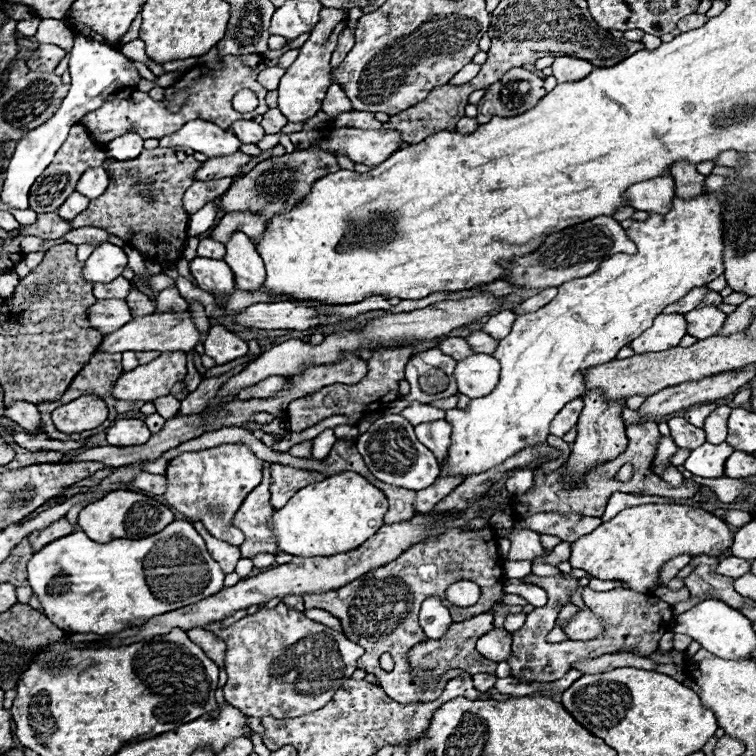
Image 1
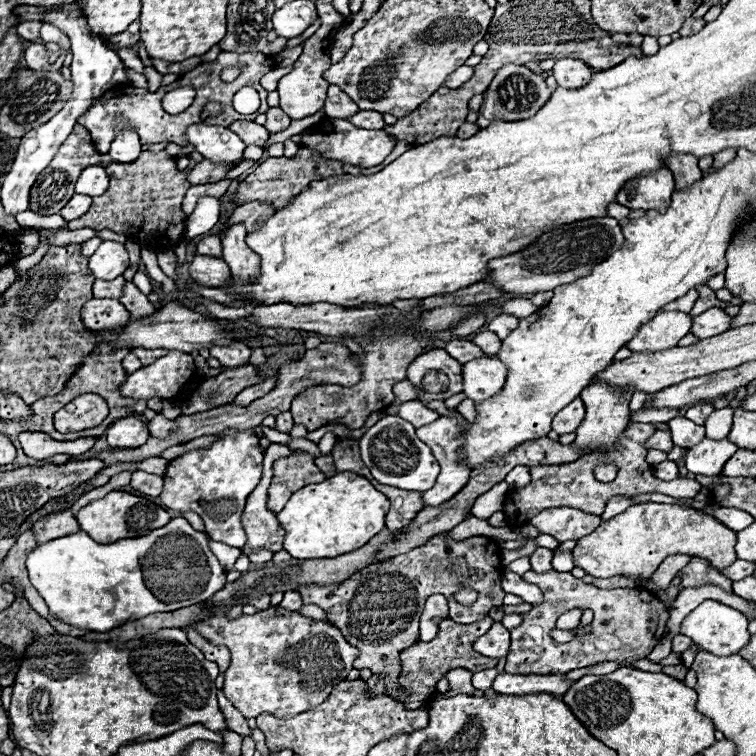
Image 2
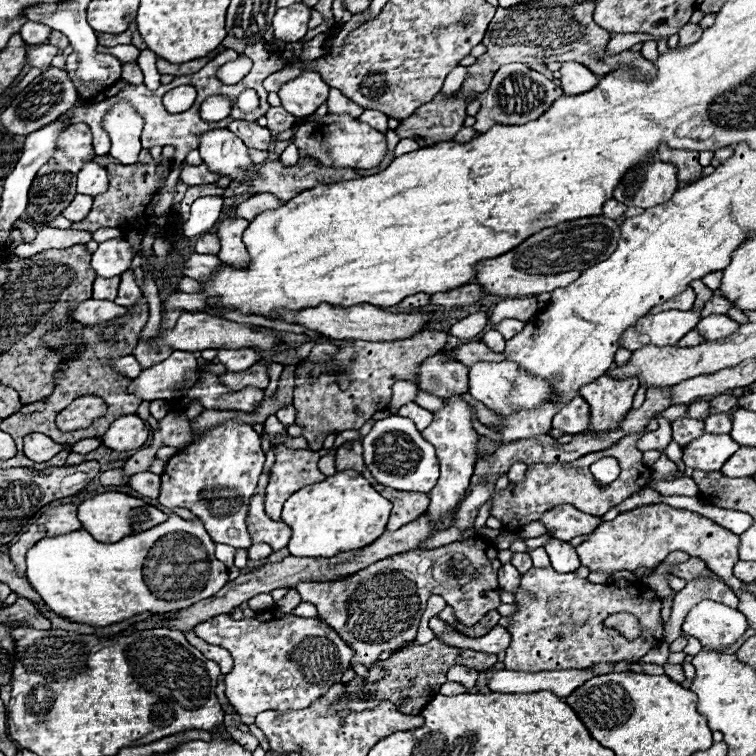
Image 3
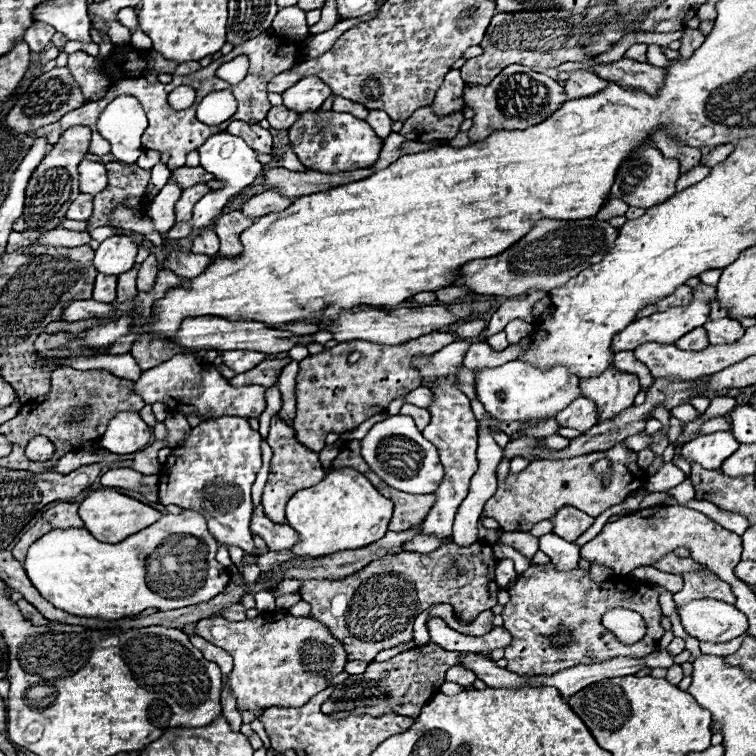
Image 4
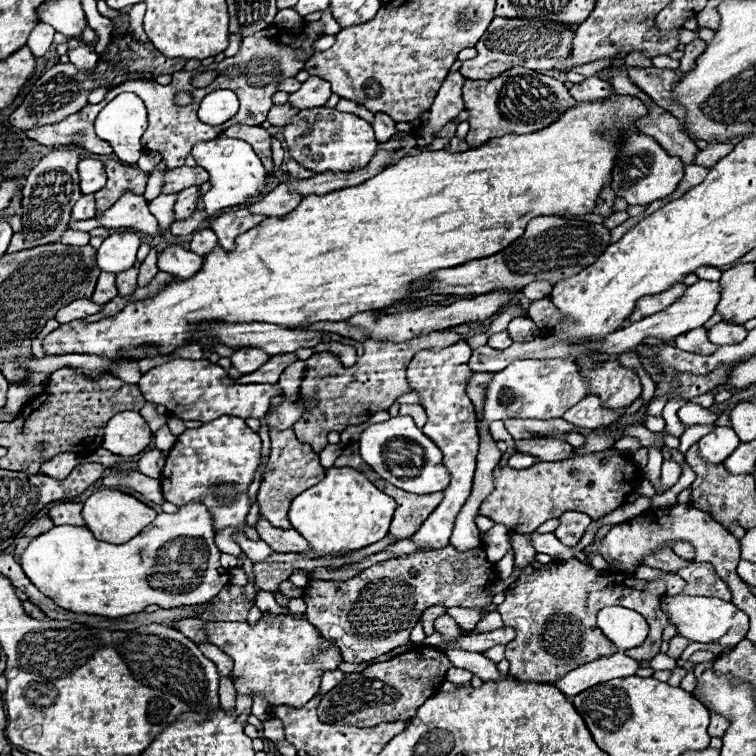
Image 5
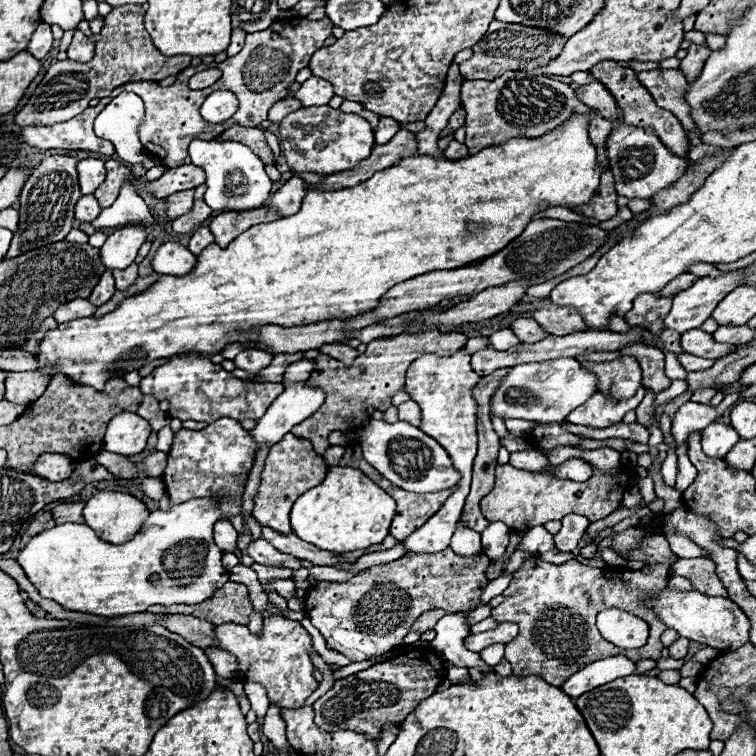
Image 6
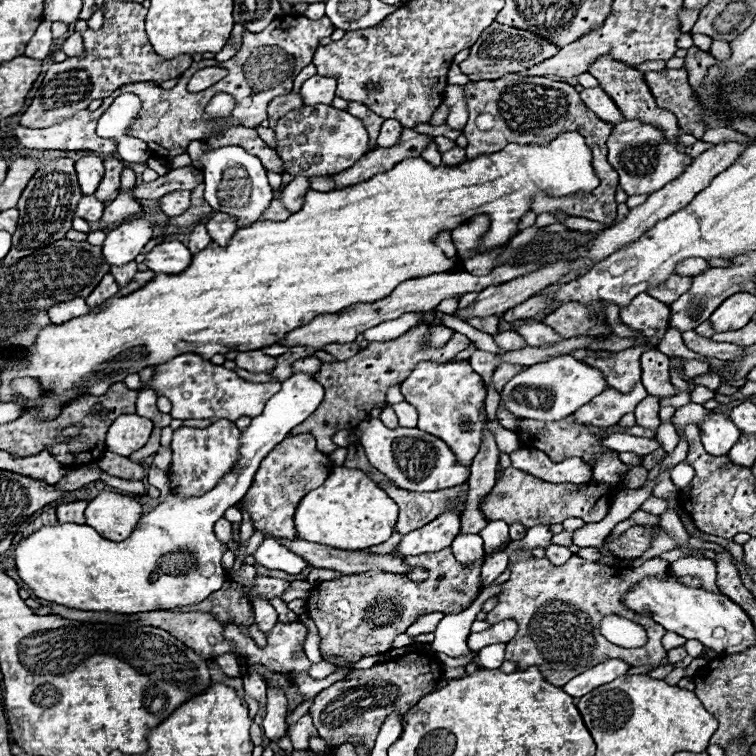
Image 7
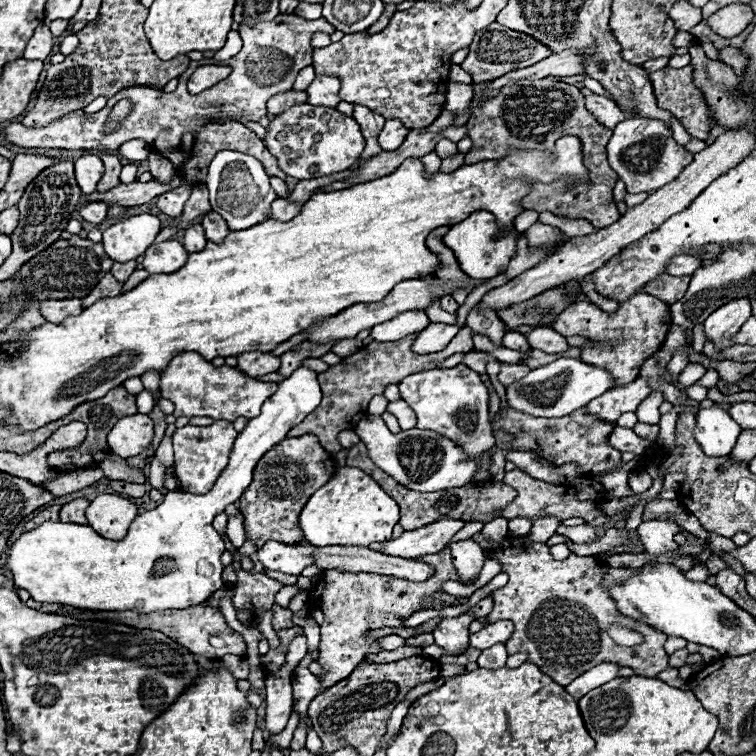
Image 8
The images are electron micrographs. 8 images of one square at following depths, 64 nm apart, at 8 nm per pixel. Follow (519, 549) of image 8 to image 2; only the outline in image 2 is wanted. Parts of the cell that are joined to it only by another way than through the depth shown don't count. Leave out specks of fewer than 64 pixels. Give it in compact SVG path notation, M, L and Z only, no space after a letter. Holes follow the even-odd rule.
M528 570L524 582L536 584L542 594L542 604L532 604L532 610L522 614L522 624L512 628L512 644L506 656L506 672L512 674L566 674L576 668L586 668L596 662L606 660L642 660L654 646L660 642L666 630L668 612L656 594L644 588L614 588L602 590L592 584L586 584L580 578L574 578L570 572L534 572ZM570 610L592 610L594 620L586 636L574 638L570 642L558 644L550 638L550 632L556 628L556 620Z

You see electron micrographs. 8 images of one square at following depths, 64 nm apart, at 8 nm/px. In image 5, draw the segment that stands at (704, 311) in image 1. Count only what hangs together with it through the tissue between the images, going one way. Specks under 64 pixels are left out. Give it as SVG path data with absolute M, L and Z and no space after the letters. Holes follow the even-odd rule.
M718 322L708 330L708 336L714 344L738 344L740 340L746 340L748 330L740 324L728 324L728 322Z

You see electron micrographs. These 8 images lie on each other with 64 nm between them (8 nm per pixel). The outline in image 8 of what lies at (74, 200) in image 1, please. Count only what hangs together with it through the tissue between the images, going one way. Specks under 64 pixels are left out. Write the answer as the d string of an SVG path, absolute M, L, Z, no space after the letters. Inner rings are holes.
M90 202L78 212L86 222L102 224L108 218L108 206L104 202Z

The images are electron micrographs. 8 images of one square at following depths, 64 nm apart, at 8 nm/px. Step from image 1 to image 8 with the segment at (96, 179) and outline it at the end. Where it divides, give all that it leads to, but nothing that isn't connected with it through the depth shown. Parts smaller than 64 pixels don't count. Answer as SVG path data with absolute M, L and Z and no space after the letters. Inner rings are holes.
M86 154L86 156L80 156L74 162L74 168L76 168L78 186L82 188L82 192L92 194L96 190L98 180L102 178L102 172L104 172L102 160L98 156L94 156L94 154Z

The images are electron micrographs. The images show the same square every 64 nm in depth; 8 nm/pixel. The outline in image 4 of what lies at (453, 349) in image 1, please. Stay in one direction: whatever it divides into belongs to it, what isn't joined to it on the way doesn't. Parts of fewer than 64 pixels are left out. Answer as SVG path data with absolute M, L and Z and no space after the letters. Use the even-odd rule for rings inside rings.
M472 344L466 352L464 366L472 368L472 370L476 370L476 368L498 368L500 364L506 364L508 360L520 358L520 352L524 352L524 348L520 348L518 344L510 344L502 352L492 350L488 344Z

